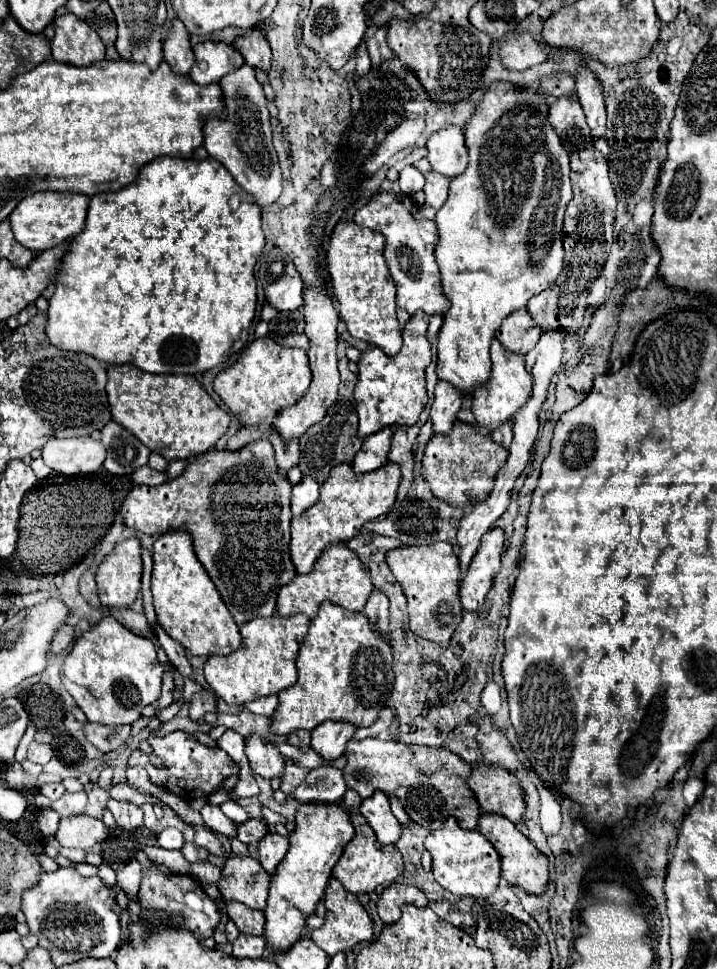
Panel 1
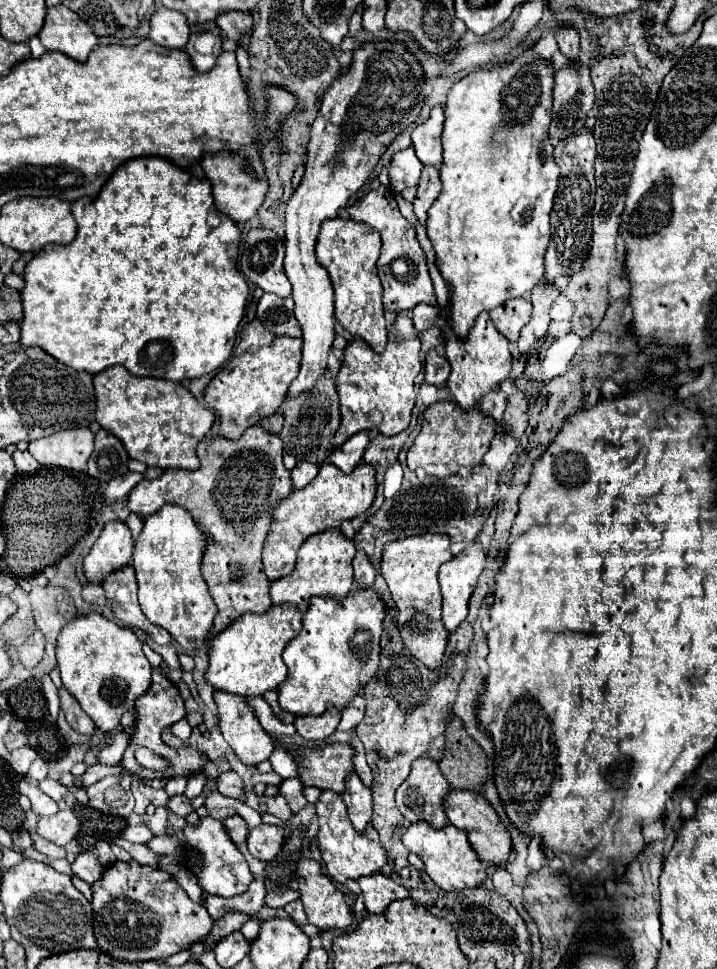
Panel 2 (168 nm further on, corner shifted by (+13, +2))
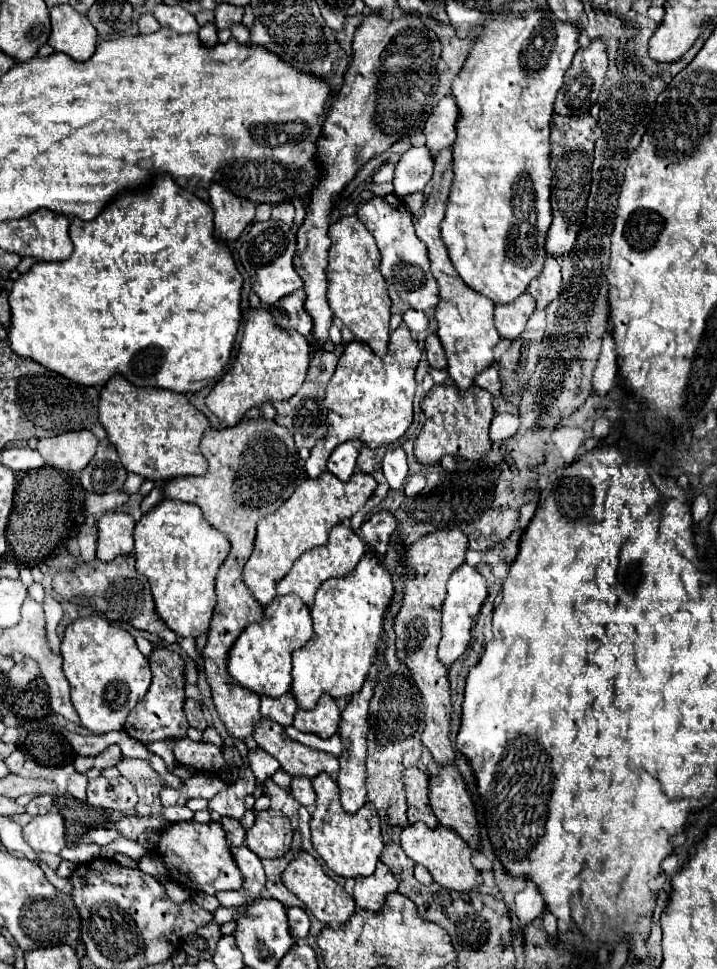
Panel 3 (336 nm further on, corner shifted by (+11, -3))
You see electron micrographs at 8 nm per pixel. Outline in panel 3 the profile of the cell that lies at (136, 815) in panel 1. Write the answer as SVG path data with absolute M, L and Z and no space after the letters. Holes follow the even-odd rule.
M118 776L118 778L96 778L90 780L88 784L88 804L90 806L98 806L98 808L108 808L108 810L132 810L136 806L136 790L134 786Z

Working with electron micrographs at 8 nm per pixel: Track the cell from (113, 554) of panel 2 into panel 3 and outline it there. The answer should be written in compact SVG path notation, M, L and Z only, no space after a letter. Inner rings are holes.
M108 512L98 518L98 542L96 542L96 558L102 562L110 562L120 554L128 554L134 550L134 518L126 512Z

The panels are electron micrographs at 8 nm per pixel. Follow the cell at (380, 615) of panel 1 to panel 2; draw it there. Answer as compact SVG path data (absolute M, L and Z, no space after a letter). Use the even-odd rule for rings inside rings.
M358 551L358 555L354 557L354 581L358 589L370 589L374 585L374 577L376 571L370 567L370 561L364 553Z

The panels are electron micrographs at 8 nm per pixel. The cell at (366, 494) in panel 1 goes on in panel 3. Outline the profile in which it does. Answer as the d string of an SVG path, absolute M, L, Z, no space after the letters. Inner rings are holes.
M356 470L348 482L340 482L330 472L322 472L316 480L306 478L280 510L258 522L254 552L244 566L244 584L250 588L252 596L262 606L268 606L276 596L276 584L290 572L298 556L326 544L330 530L346 518L352 518L366 504L368 496L372 496L374 488L376 480L360 470Z

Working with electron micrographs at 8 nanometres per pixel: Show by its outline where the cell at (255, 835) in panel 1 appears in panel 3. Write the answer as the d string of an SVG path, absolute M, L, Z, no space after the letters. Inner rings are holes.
M224 816L224 818L220 820L220 824L222 824L222 830L226 832L226 838L228 838L228 842L230 842L232 846L242 846L242 844L244 844L246 830L242 828L242 824L240 824L236 818Z

